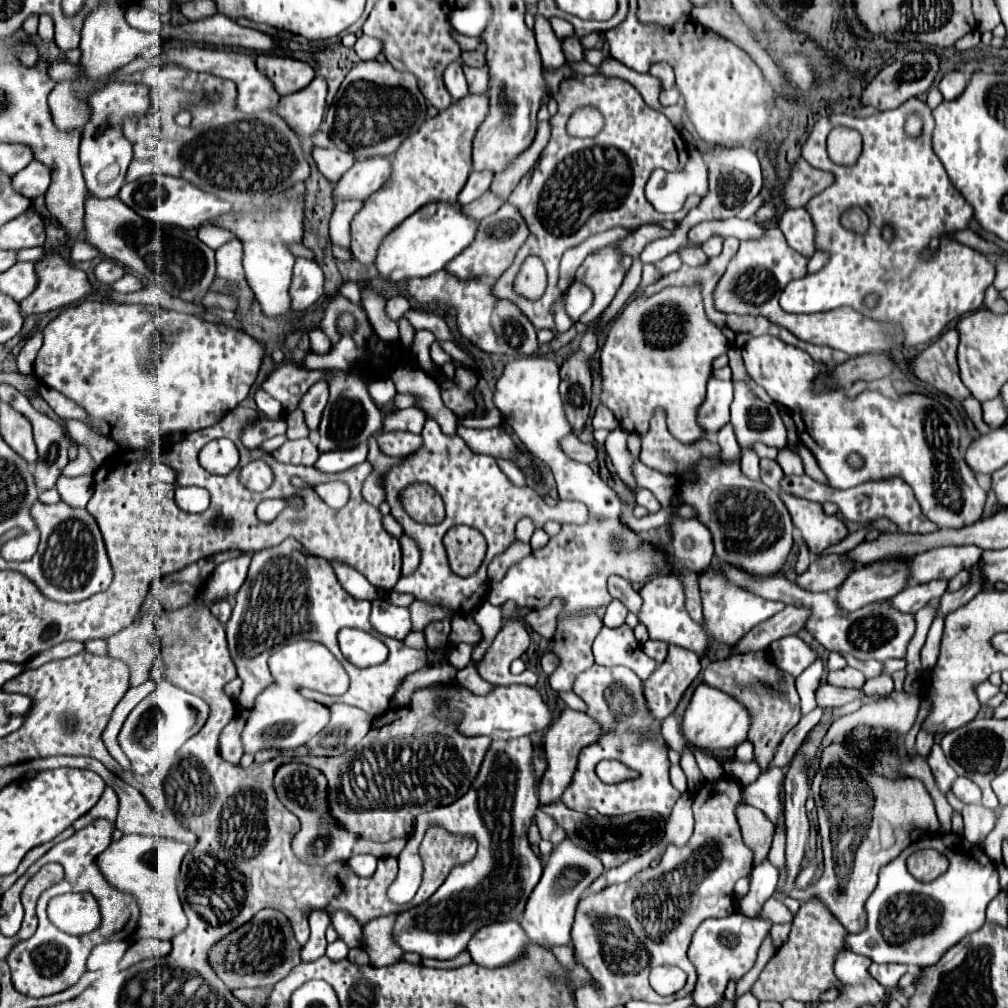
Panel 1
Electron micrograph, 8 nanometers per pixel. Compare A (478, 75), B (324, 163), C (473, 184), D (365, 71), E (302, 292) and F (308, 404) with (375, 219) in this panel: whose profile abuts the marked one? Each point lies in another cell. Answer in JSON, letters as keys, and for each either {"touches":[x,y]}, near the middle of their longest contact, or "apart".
{"A":{"touches":[477,94]},"B":"apart","C":{"touches":[463,185]},"D":{"touches":[408,136]},"E":"apart","F":"apart"}

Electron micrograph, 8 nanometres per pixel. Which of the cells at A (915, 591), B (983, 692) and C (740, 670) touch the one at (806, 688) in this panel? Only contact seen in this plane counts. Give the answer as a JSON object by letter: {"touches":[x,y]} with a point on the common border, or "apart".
{"A":"apart","B":"apart","C":{"touches":[798,696]}}

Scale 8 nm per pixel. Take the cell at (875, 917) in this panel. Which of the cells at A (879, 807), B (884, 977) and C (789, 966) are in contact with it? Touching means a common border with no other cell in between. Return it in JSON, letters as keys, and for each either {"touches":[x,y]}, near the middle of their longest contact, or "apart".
{"A":{"touches":[874,889]},"B":{"touches":[891,962]},"C":{"touches":[845,941]}}

